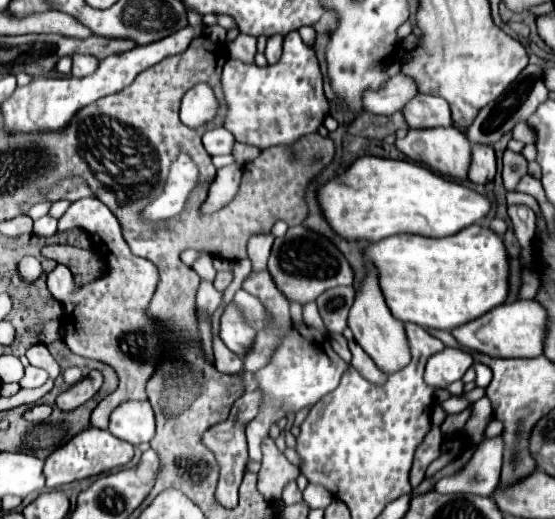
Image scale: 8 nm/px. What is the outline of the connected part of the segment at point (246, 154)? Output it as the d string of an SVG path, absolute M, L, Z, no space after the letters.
M235 144L235 148L233 148L233 156L235 156L235 162L239 166L245 166L247 162L253 162L259 156L259 152L261 152L259 148L243 146L243 144Z

